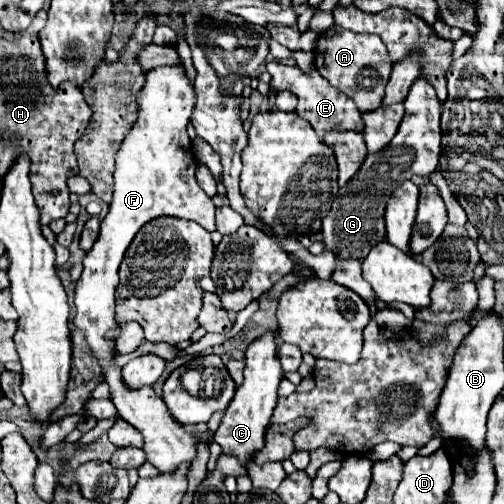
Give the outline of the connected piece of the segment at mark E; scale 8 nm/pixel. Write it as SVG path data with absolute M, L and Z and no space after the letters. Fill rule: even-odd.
M269 62L267 72L271 74L269 86L275 92L289 90L299 98L297 114L301 118L305 118L313 126L313 130L317 132L319 138L325 138L329 132L343 132L343 130L355 130L359 134L363 132L363 120L361 120L361 112L357 110L357 106L343 92L339 92L337 88L329 86L329 82L325 82L321 78L321 74L317 72L315 64L311 66L309 72L305 72L297 64L295 66L285 66L281 62Z

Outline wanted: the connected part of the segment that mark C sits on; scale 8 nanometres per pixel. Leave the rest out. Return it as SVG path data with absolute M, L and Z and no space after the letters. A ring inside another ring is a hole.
M269 330L261 338L257 338L253 344L245 350L245 382L237 388L235 398L231 400L231 406L227 406L225 416L221 420L221 426L217 428L213 440L223 448L225 454L235 454L241 458L241 464L245 466L253 452L263 448L263 436L265 428L271 422L273 408L277 406L277 390L283 380L283 370L277 356L277 332Z

